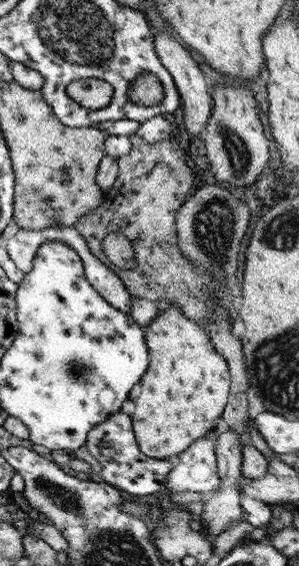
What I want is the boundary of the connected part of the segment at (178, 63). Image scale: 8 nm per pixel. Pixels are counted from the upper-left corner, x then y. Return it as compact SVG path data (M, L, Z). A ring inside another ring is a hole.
M166 30L158 32L153 39L153 48L160 64L170 74L177 93L180 95L179 110L182 112L182 122L186 132L194 138L194 136L203 132L203 124L208 122L212 112L212 98L209 93L210 89L204 82L204 75L192 56L178 44L176 38L172 38L170 32L166 32Z

